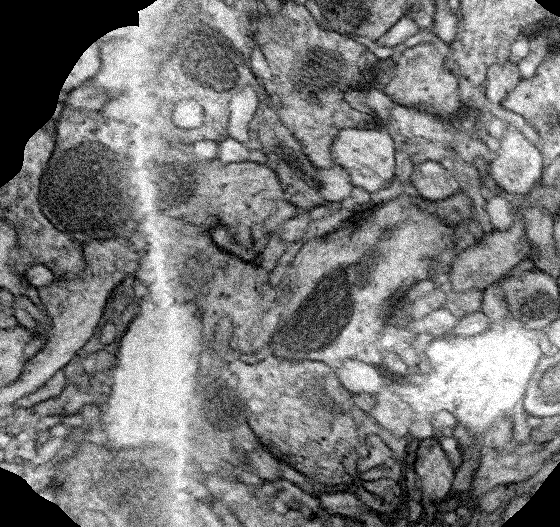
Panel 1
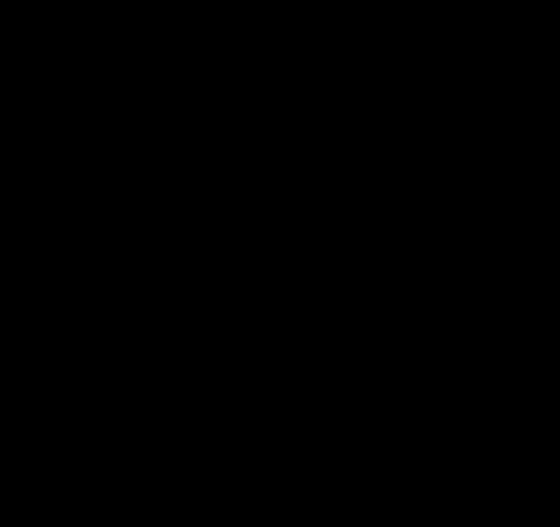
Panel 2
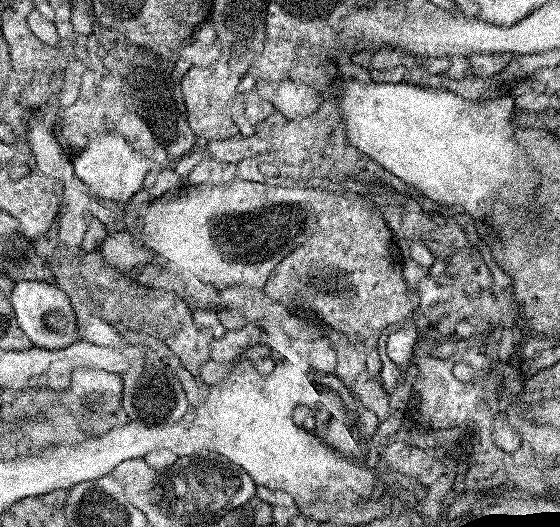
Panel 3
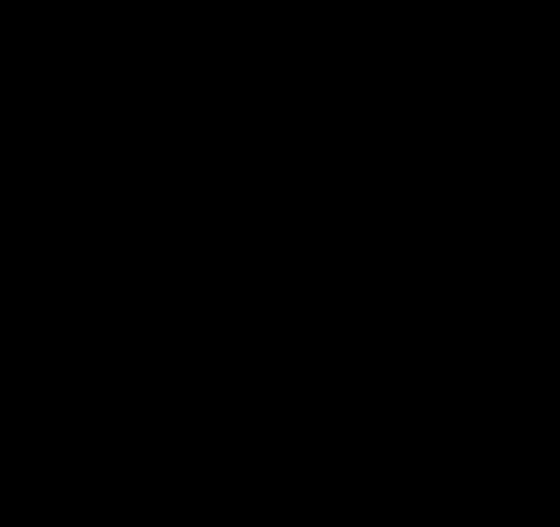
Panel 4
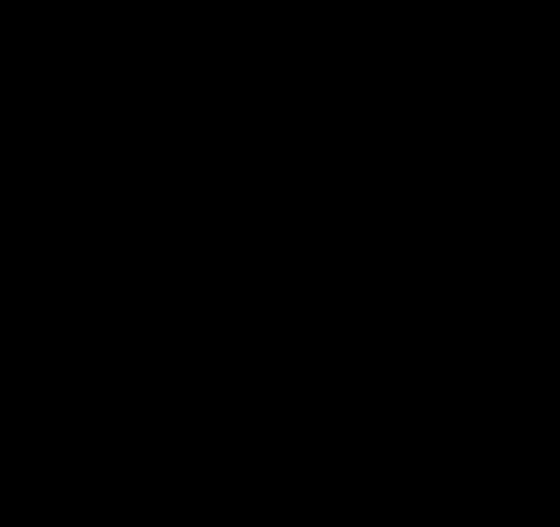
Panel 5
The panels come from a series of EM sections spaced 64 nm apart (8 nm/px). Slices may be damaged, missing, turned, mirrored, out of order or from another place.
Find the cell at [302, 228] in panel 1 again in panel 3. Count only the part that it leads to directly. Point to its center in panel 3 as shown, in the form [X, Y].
[234, 151]

